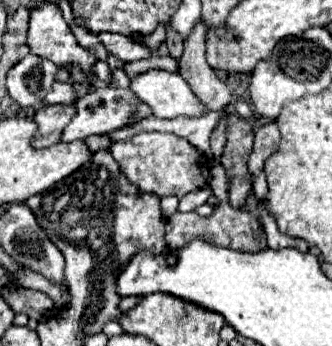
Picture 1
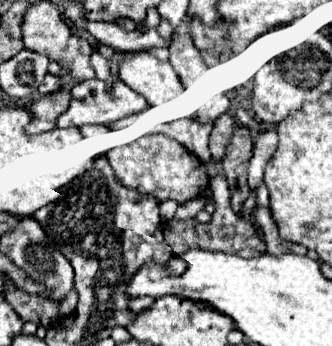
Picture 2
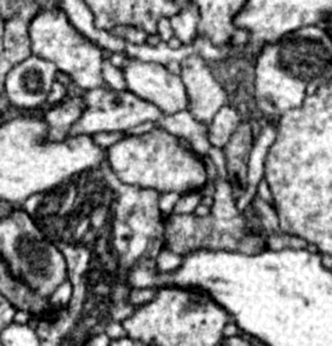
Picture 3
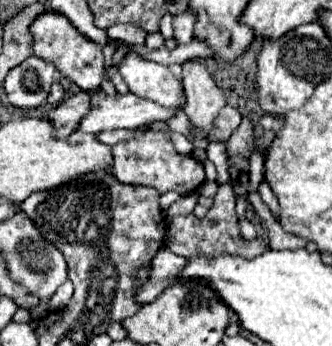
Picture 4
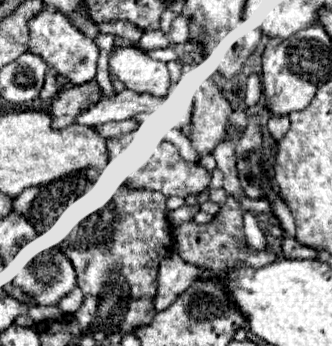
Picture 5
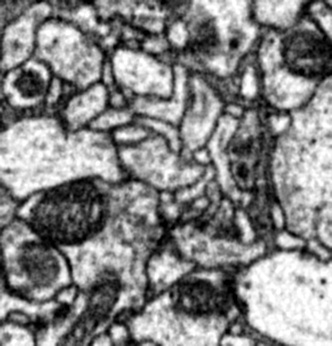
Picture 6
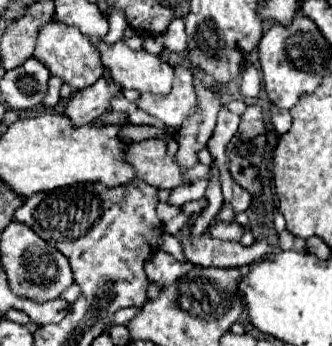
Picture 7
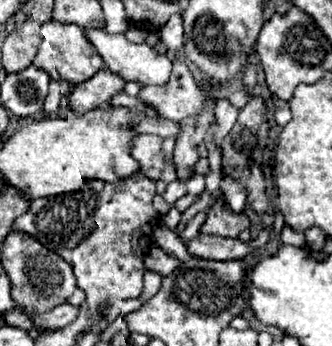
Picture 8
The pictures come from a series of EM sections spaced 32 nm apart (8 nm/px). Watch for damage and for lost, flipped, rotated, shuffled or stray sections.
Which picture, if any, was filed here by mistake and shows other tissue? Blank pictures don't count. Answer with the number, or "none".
none

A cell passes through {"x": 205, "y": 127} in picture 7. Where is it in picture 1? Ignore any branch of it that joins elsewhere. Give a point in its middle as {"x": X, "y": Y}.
{"x": 211, "y": 93}

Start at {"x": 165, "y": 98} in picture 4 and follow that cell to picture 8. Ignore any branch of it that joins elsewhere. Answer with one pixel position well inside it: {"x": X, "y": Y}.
{"x": 136, "y": 62}

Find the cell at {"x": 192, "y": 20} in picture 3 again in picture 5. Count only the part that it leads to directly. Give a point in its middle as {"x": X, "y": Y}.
{"x": 180, "y": 27}

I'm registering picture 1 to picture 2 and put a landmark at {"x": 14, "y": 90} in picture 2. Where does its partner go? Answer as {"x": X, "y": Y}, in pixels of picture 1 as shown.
{"x": 22, "y": 99}

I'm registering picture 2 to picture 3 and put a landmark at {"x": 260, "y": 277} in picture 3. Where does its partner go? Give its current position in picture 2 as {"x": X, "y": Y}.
{"x": 258, "y": 280}

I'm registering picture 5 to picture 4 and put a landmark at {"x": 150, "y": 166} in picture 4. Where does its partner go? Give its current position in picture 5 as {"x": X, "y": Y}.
{"x": 158, "y": 173}

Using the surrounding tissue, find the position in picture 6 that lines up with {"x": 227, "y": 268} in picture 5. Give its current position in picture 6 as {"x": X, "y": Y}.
{"x": 220, "y": 262}

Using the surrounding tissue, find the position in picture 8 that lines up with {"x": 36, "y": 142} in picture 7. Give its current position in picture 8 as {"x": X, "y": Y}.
{"x": 38, "y": 148}

